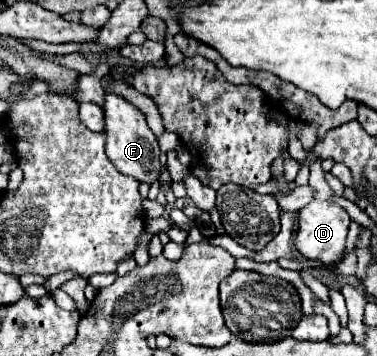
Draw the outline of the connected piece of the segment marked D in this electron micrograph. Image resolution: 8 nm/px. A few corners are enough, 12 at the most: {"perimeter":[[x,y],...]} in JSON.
{"perimeter":[[321,161],[299,211],[295,249],[329,267],[341,261],[351,219],[329,199]]}

